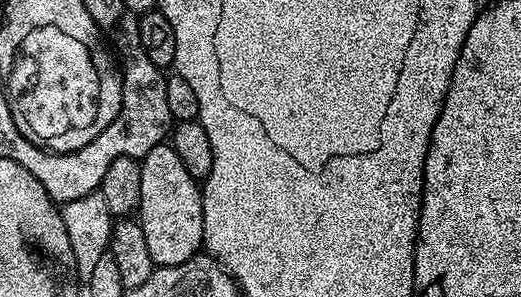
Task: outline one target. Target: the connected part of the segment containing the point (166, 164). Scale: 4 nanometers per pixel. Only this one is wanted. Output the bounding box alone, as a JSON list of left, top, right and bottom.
[138,143,204,266]

